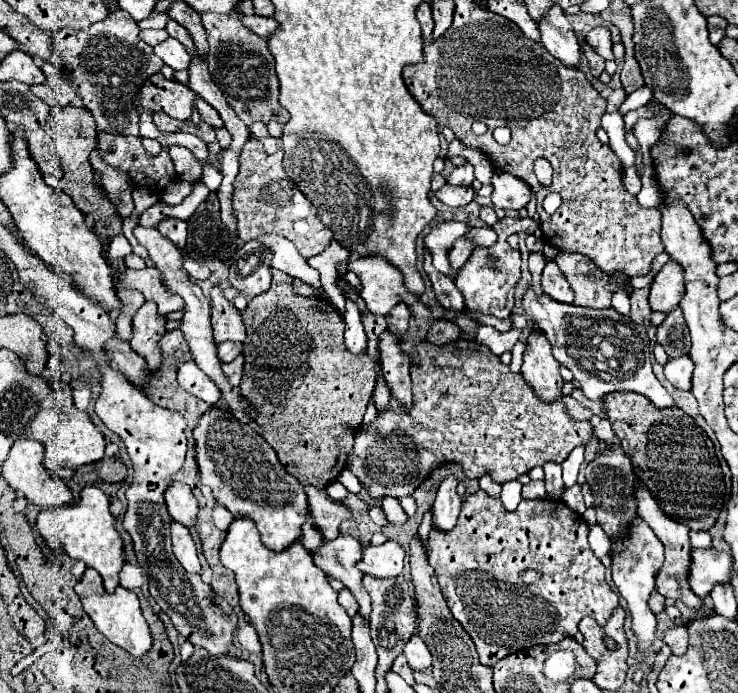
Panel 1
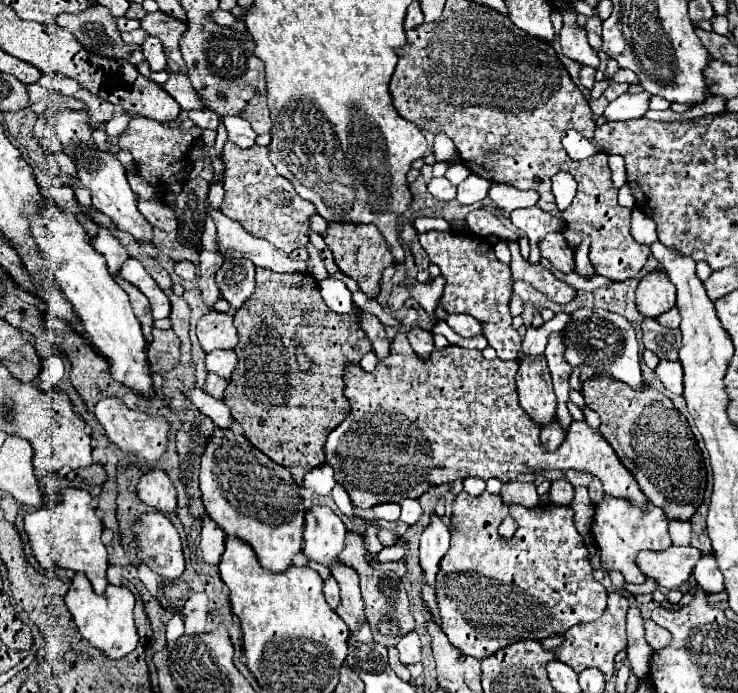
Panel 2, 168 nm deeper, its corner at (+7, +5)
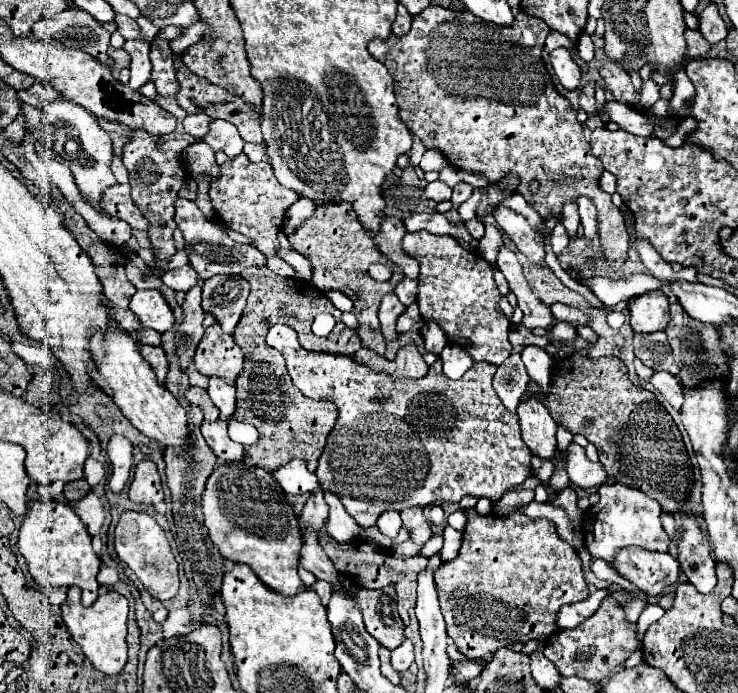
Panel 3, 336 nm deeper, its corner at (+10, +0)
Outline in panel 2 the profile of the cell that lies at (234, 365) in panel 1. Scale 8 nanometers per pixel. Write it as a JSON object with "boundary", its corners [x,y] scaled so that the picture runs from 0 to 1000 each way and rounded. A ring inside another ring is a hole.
{"boundary":[[[280,540],[278,554],[275,554],[275,566],[280,566],[283,571],[291,571],[294,577],[299,577],[305,560],[308,560],[308,554],[302,554],[302,548],[297,548],[297,543],[286,543],[286,540]]]}

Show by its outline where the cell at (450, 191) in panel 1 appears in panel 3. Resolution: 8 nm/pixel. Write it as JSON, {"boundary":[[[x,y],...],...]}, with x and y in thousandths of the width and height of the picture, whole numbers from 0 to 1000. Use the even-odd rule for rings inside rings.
{"boundary":[[[588,261],[577,267],[577,284],[596,293],[596,290],[607,290],[612,281],[612,273],[607,267],[602,267],[599,261]]]}

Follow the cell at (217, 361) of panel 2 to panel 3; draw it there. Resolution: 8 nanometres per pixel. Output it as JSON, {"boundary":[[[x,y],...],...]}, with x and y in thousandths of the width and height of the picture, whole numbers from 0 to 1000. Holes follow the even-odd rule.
{"boundary":[[[285,544],[282,547],[282,570],[290,579],[290,584],[298,590],[298,605],[312,608],[314,596],[320,590],[320,561],[317,561],[317,556],[298,550],[298,544]]]}

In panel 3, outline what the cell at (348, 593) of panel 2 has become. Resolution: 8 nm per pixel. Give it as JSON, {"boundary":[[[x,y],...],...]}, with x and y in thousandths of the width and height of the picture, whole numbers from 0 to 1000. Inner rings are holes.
{"boundary":[[[417,763],[409,778],[412,778],[412,786],[407,795],[407,815],[412,821],[423,824],[431,835],[444,838],[447,844],[461,844],[461,838],[458,838],[461,827],[455,827],[455,818],[450,815],[450,810],[444,810],[444,801],[434,789],[428,769],[423,763]]]}

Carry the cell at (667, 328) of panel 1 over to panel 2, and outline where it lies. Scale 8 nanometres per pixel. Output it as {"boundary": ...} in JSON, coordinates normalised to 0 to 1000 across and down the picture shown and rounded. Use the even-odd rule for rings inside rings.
{"boundary":[[[874,459],[869,465],[871,476],[871,499],[893,514],[893,519],[917,519],[923,502],[923,479],[896,470],[885,459]]]}

